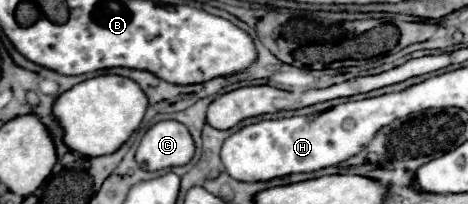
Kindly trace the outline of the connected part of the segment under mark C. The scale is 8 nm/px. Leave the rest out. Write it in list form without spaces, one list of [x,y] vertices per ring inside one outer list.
[[[176,120],[154,124],[136,150],[136,162],[142,170],[156,172],[172,166],[184,166],[194,156],[194,142],[186,126]]]

